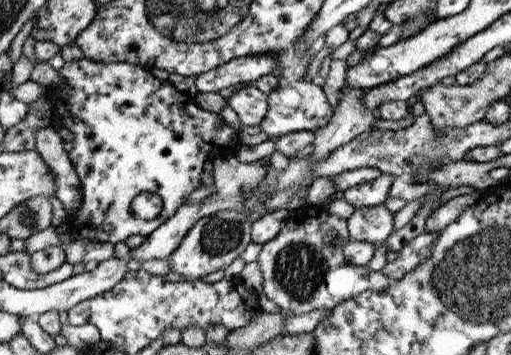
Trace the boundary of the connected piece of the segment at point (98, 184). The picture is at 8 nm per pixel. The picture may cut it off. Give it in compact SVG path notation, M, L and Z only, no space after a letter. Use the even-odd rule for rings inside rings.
M81 58L75 62L65 62L61 68L57 71L62 82L65 82L65 86L61 85L59 91L50 90L50 88L43 89L43 95L41 97L47 97L52 102L51 111L55 114L59 114L59 118L69 118L69 120L77 120L77 122L83 122L85 130L81 134L83 140L73 140L72 139L72 149L68 152L69 160L73 165L74 171L78 176L79 190L80 190L80 203L79 208L74 212L74 214L69 215L66 221L66 227L68 228L68 234L73 239L95 239L99 242L109 242L109 244L114 245L116 242L122 242L128 236L133 234L140 234L141 236L147 236L152 230L155 230L159 224L164 220L167 220L174 212L175 209L181 204L181 201L192 191L195 187L201 185L199 181L199 174L203 171L204 162L212 162L213 159L226 159L230 157L235 157L235 153L239 150L239 146L243 148L243 144L239 140L239 126L230 125L225 123L223 119L217 114L209 111L200 109L195 103L187 103L187 96L185 93L180 93L177 91L173 85L170 85L167 80L159 80L152 76L151 70L147 70L138 65L131 65L126 63L101 63L93 62L93 60ZM139 192L155 192L157 196L161 199L162 208L161 211L152 220L141 222L137 220L131 210L131 200L139 194Z

